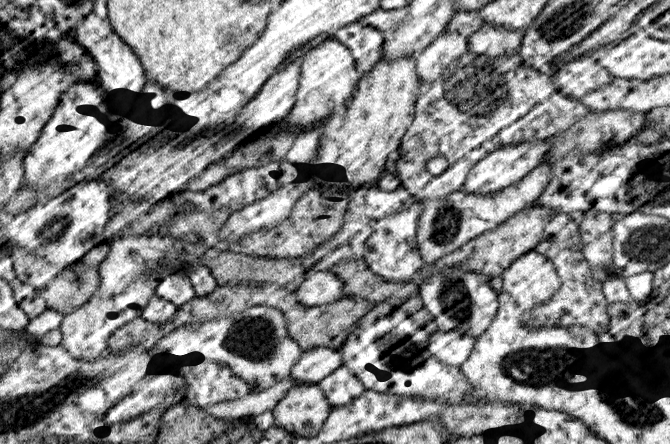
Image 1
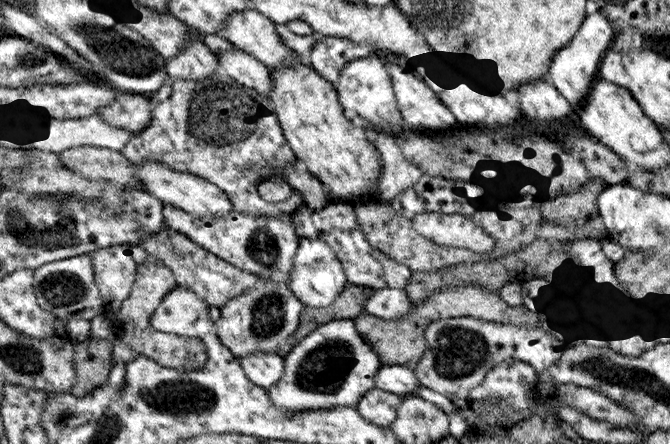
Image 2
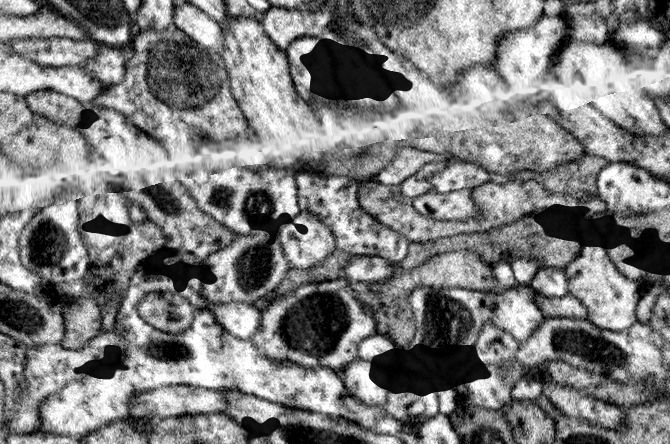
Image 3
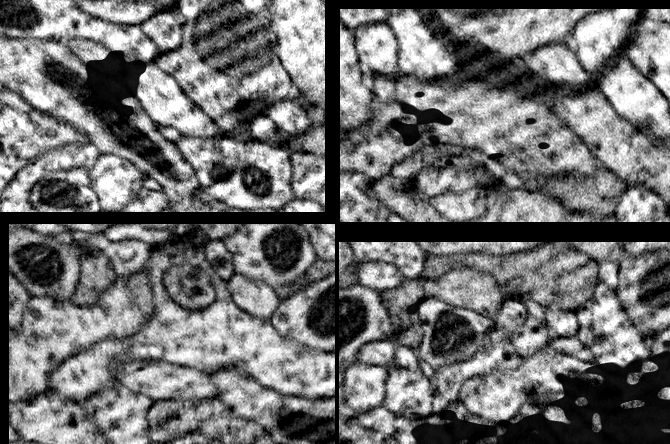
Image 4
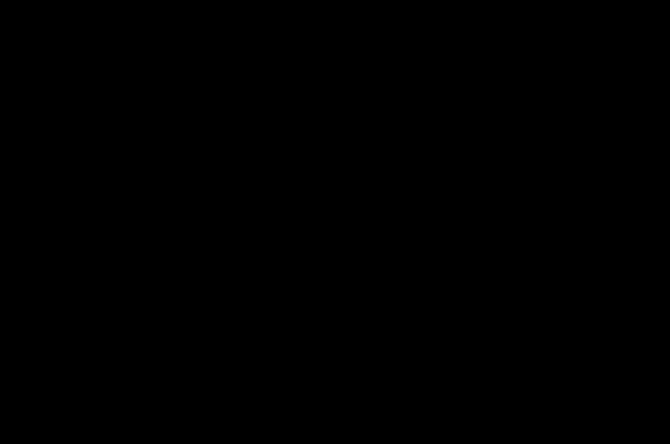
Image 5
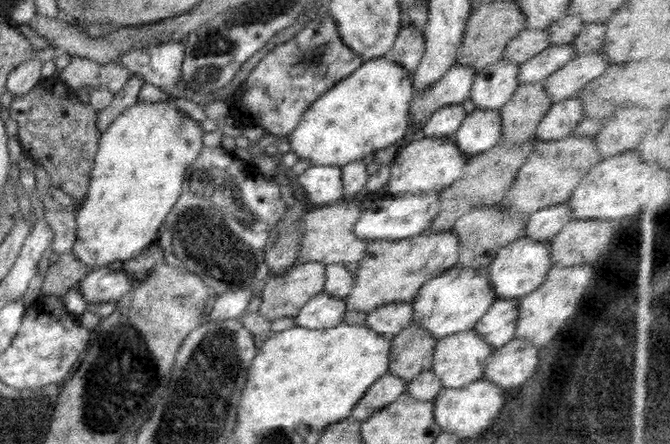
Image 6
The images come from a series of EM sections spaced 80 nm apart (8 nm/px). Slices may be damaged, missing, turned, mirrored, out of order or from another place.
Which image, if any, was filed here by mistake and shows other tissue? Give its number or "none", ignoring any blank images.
6

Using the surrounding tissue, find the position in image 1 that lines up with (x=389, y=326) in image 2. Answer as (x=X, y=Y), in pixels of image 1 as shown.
(x=325, y=308)

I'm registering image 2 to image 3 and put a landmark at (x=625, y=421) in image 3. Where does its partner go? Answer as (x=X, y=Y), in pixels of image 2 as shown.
(x=654, y=441)

